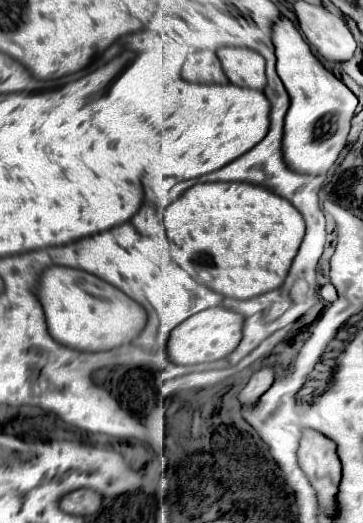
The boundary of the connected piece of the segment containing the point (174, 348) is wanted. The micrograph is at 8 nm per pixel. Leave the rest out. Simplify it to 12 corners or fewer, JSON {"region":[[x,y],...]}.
{"region":[[220,305],[188,317],[170,335],[170,361],[228,357],[244,317]]}

